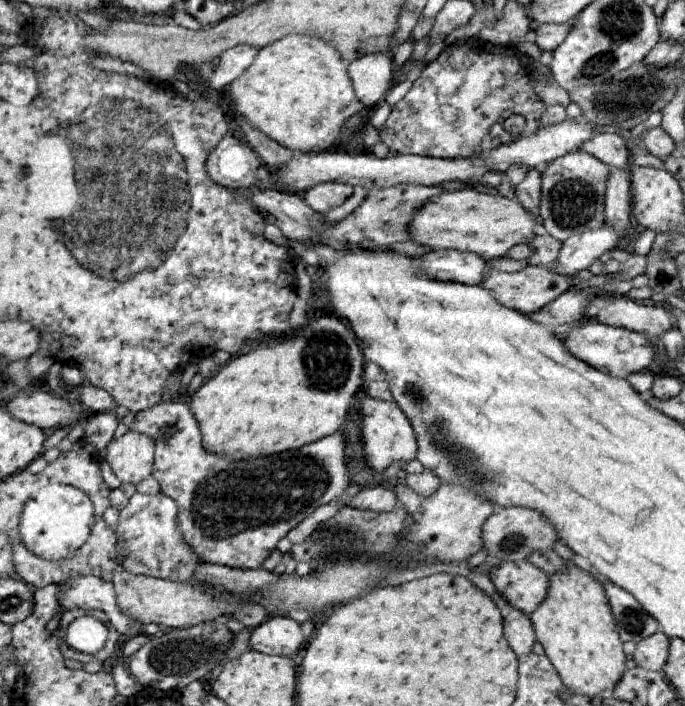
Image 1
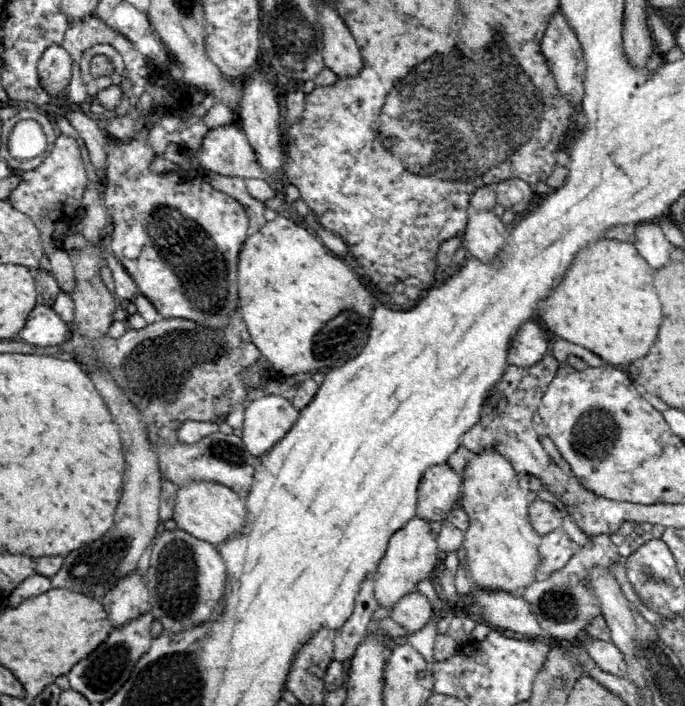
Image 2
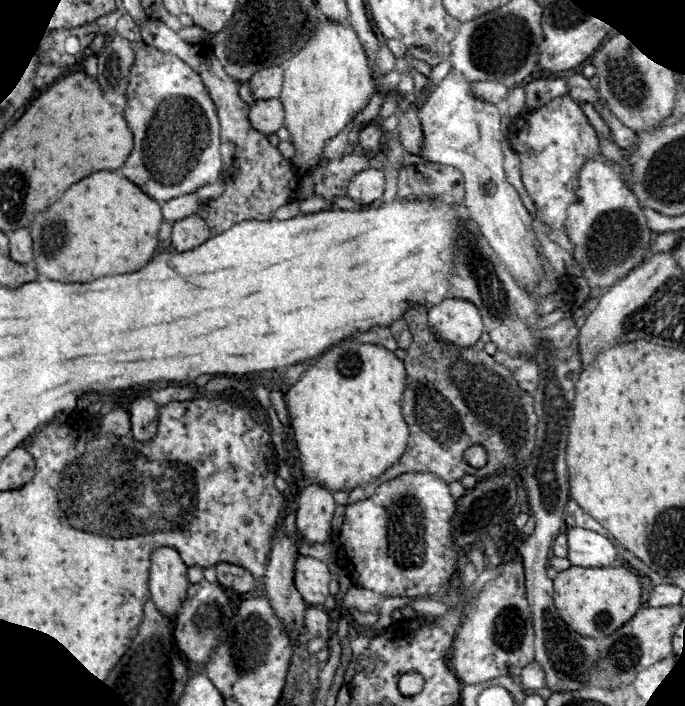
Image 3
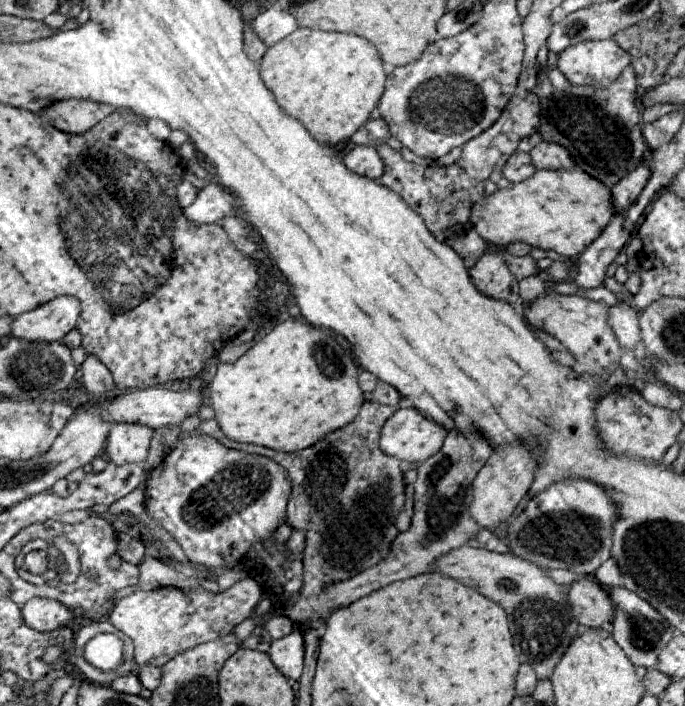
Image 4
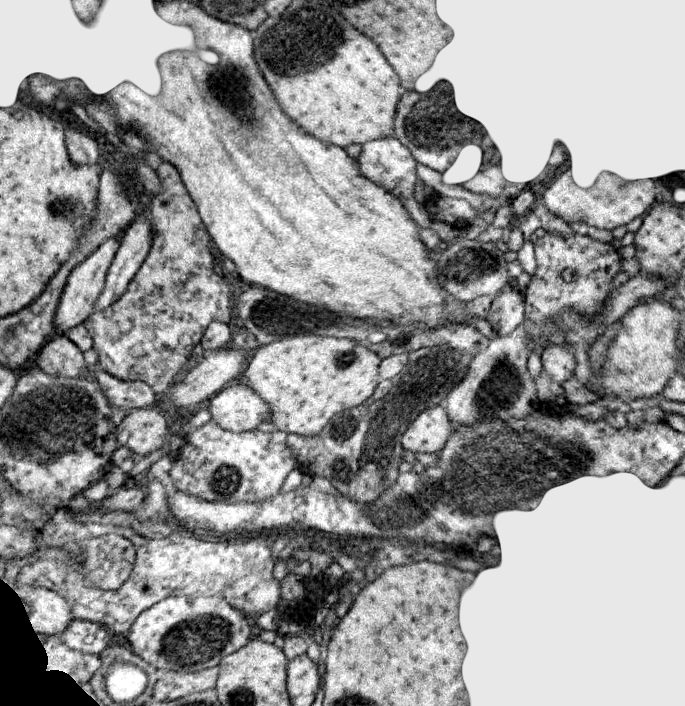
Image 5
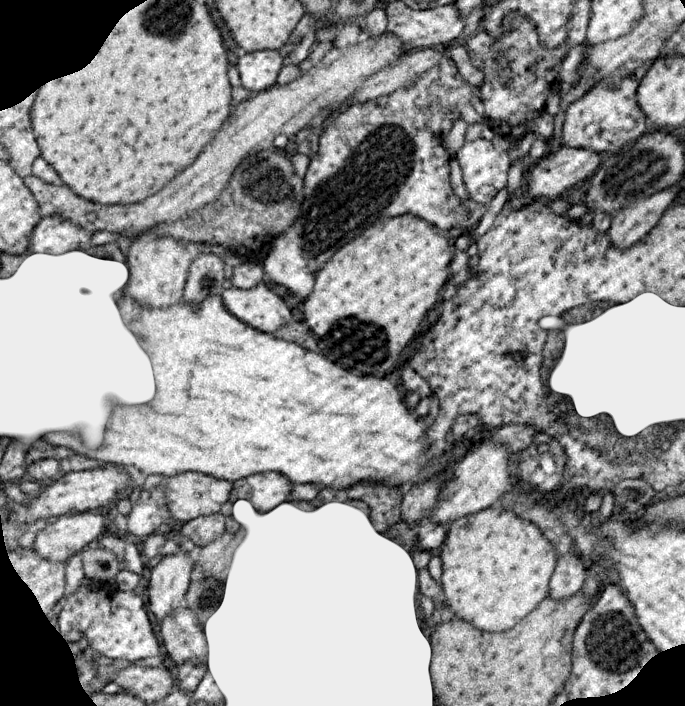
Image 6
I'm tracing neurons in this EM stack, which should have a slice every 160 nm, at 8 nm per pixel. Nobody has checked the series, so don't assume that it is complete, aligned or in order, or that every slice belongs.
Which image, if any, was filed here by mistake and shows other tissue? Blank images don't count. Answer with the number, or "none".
none

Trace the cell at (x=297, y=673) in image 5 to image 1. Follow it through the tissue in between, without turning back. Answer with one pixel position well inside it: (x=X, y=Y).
(x=280, y=636)

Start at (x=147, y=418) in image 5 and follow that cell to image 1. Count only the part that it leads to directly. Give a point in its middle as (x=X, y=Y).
(x=131, y=457)

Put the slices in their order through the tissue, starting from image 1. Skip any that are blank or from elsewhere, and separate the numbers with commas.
1, 6, 2, 4, 3, 5

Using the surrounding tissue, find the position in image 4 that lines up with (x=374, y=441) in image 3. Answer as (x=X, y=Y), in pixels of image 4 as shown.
(x=281, y=424)

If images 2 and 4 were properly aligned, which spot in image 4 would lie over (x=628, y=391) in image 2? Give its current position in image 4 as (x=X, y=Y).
(x=409, y=73)

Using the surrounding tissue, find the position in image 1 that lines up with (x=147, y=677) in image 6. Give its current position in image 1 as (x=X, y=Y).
(x=667, y=158)

